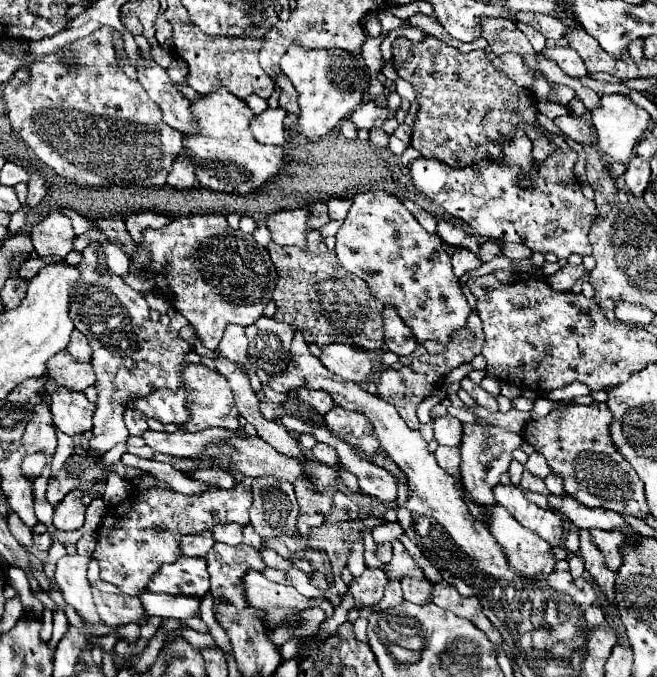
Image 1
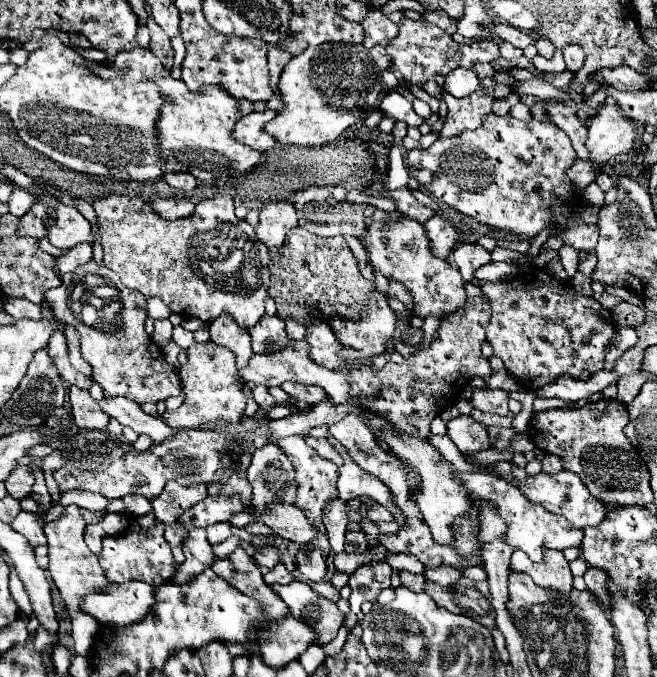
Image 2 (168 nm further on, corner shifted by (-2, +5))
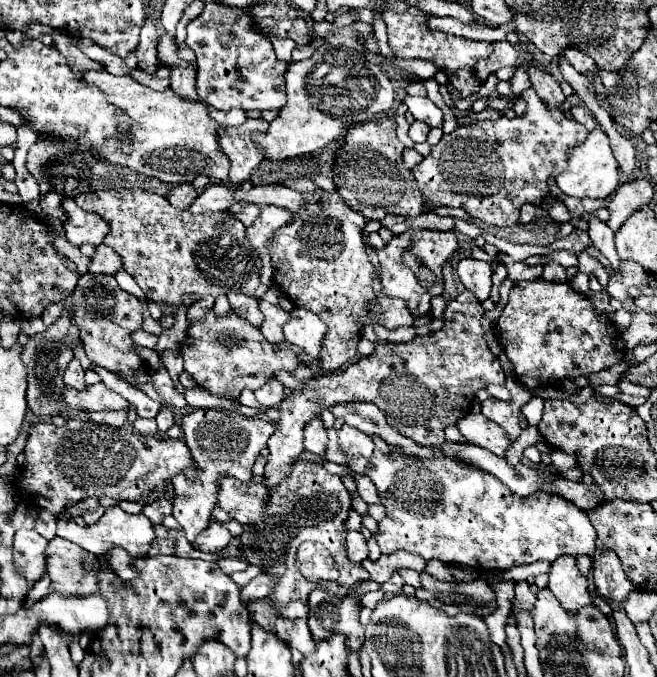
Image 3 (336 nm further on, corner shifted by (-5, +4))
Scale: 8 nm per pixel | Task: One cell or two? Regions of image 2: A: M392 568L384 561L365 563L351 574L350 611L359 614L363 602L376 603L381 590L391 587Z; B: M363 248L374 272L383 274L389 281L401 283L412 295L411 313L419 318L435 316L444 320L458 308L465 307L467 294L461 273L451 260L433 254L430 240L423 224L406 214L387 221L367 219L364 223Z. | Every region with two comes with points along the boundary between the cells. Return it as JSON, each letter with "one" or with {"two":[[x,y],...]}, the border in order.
{"A":"one","B":"one"}

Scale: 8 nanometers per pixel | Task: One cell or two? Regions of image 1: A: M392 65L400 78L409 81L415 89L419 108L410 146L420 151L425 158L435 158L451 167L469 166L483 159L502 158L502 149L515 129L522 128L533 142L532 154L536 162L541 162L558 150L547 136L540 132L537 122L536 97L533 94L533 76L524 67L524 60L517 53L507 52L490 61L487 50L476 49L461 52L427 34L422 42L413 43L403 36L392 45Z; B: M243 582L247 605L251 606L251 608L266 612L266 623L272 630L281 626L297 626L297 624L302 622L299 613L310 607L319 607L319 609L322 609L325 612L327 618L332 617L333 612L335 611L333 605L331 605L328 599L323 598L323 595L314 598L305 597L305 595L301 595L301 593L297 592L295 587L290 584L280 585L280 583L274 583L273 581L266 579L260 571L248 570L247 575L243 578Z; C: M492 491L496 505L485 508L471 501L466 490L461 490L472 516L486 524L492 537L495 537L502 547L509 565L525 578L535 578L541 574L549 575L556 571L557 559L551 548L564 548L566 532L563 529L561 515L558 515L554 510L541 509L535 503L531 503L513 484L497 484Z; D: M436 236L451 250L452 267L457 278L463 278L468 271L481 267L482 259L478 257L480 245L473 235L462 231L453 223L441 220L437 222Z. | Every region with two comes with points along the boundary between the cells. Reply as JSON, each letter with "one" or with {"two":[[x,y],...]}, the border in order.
{"A":{"two":[[492,61],[496,68],[502,70],[516,84],[531,90]]},"B":"one","C":{"two":[[496,504],[500,504],[515,519],[538,534],[551,547]]},"D":{"two":[[450,249],[454,247],[466,248],[477,256]]}}

